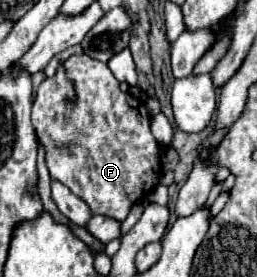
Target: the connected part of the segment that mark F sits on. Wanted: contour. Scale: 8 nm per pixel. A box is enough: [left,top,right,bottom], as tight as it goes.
[31,54,161,220]

